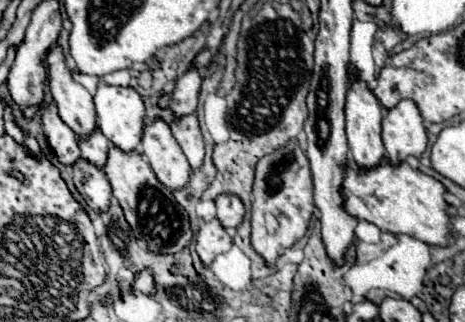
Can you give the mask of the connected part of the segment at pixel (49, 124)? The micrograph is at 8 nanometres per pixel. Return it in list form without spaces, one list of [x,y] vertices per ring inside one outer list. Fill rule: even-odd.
[[[51,102],[43,108],[43,132],[47,136],[49,146],[61,164],[75,164],[81,156],[75,132],[69,132],[69,126],[57,116],[57,104]]]

